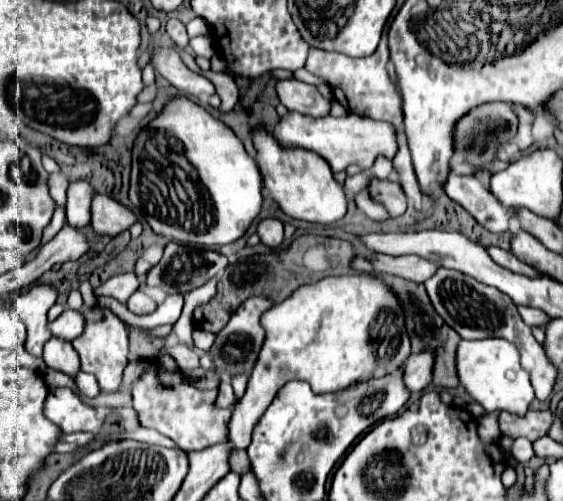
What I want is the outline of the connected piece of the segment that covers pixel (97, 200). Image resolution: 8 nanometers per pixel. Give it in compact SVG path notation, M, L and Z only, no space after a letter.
M96 195L92 201L92 229L100 235L110 235L116 237L122 231L128 231L134 223L138 223L138 217L114 201L108 195Z

